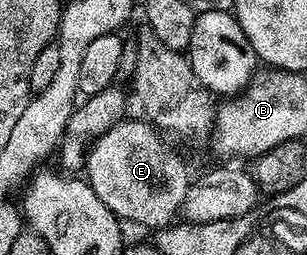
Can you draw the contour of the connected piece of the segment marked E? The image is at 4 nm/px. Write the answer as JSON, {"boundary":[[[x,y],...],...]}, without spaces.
{"boundary":[[[123,119],[89,145],[83,169],[87,183],[95,190],[95,194],[99,194],[103,206],[107,206],[122,221],[134,220],[137,224],[146,224],[150,230],[166,228],[178,219],[181,203],[187,198],[191,183],[191,175],[189,176],[189,168],[185,165],[184,158],[175,149],[168,148],[161,139],[162,133],[148,120]]]}

